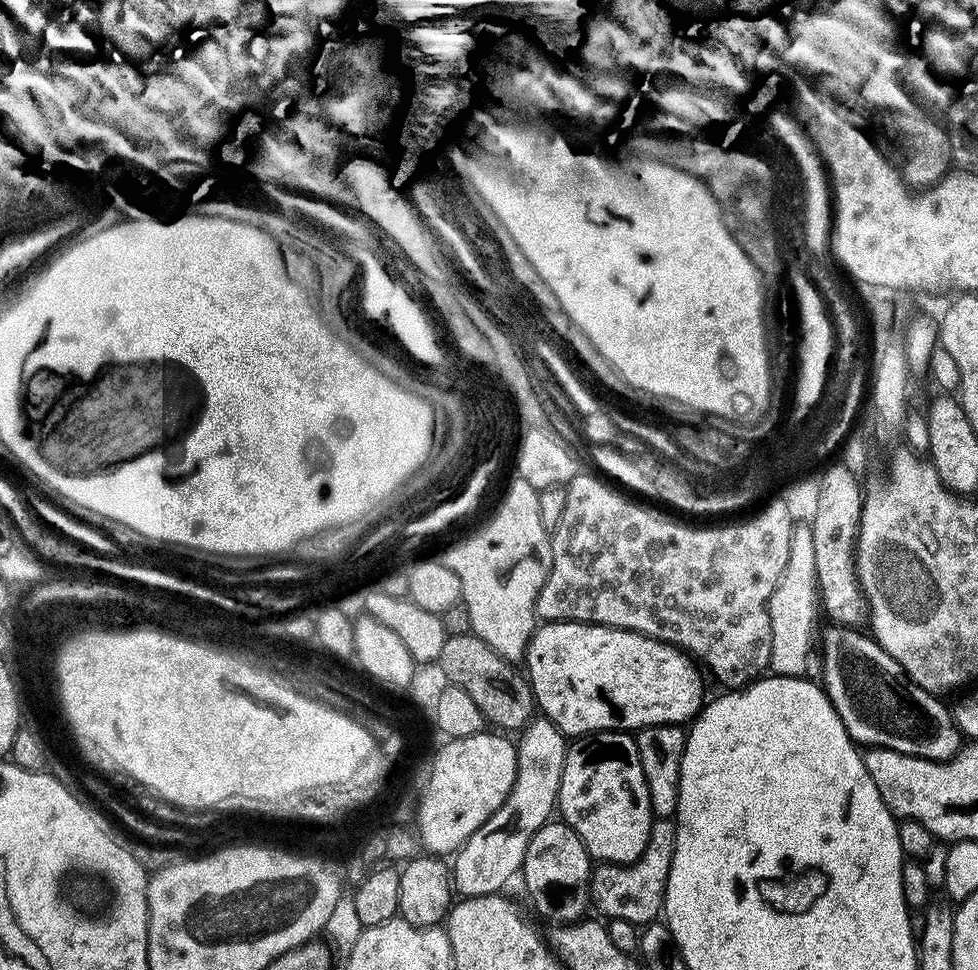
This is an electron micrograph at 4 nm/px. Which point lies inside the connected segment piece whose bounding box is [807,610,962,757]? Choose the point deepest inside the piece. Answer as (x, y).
(877, 709)

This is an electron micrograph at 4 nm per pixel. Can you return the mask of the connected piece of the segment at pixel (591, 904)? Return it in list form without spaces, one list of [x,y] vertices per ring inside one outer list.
[[[653,819],[644,836],[644,842],[635,856],[615,860],[612,856],[593,859],[586,869],[584,904],[587,915],[596,917],[601,922],[614,918],[626,918],[631,924],[643,926],[651,920],[660,920],[664,911],[664,887],[666,874],[670,870],[670,858],[674,854],[674,830],[668,820]]]

